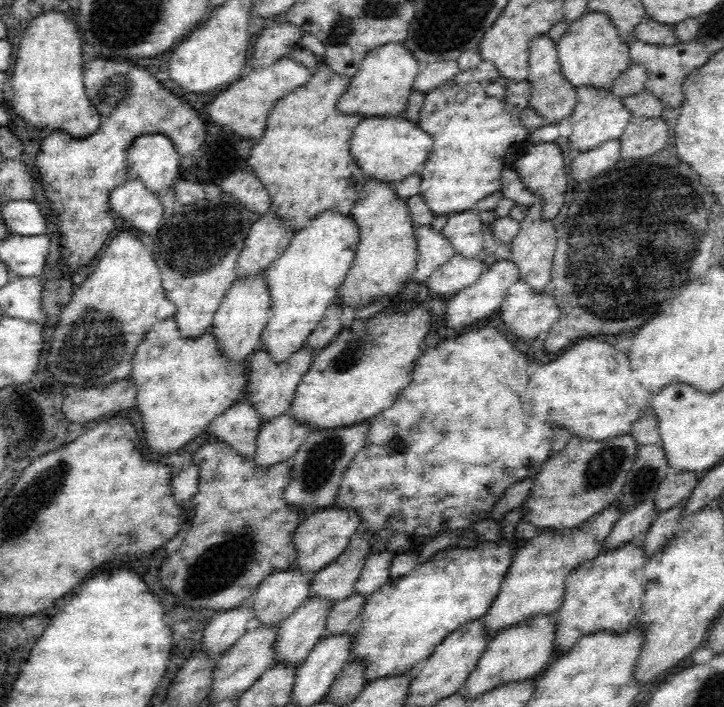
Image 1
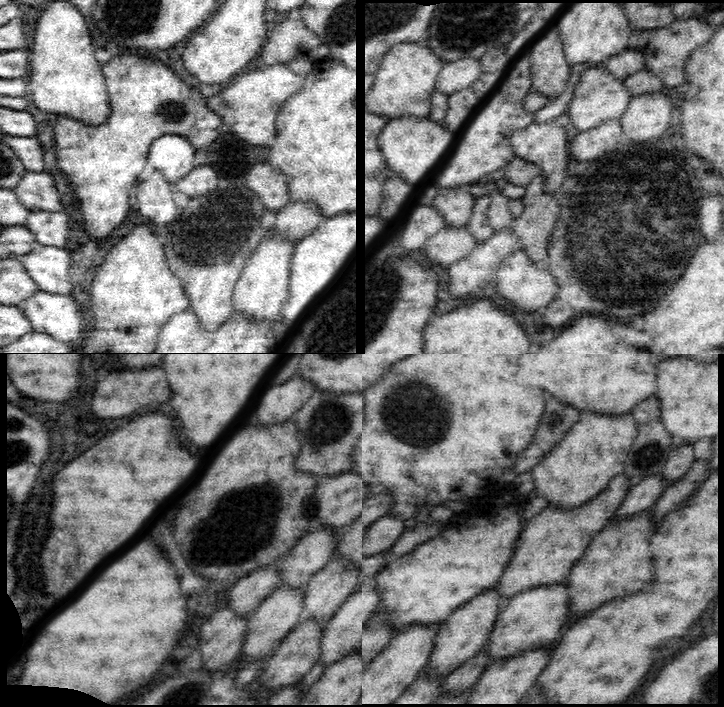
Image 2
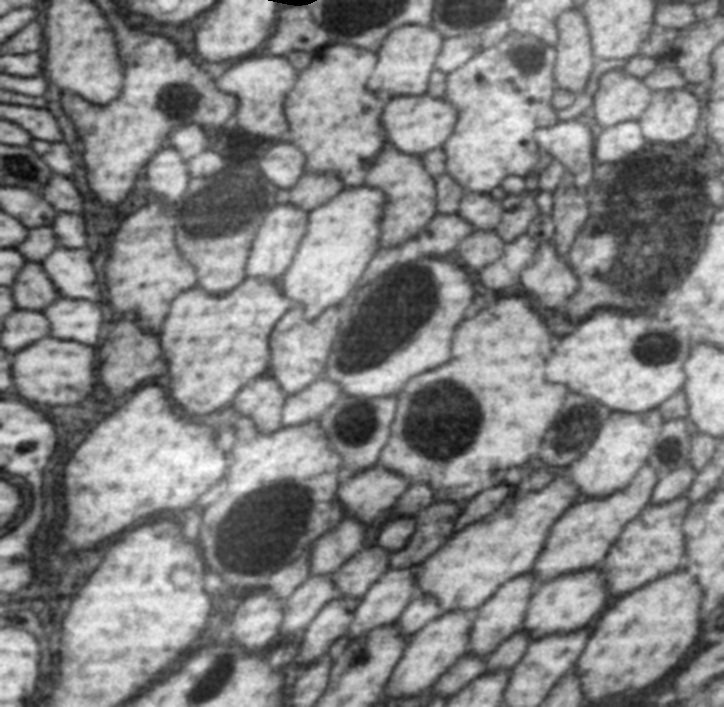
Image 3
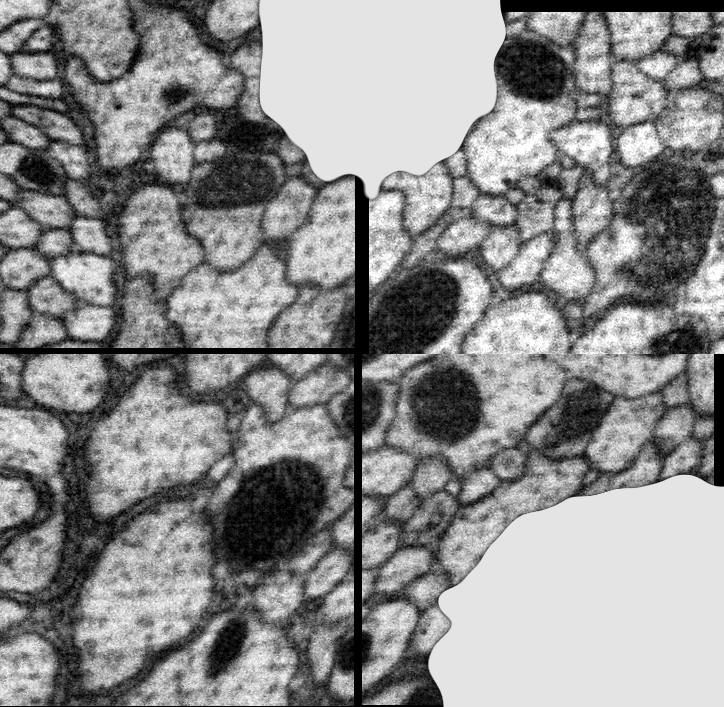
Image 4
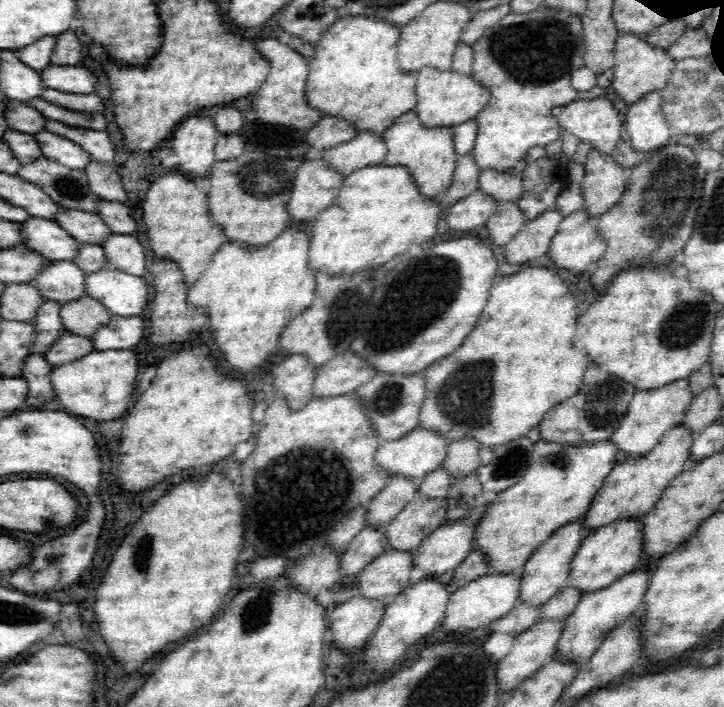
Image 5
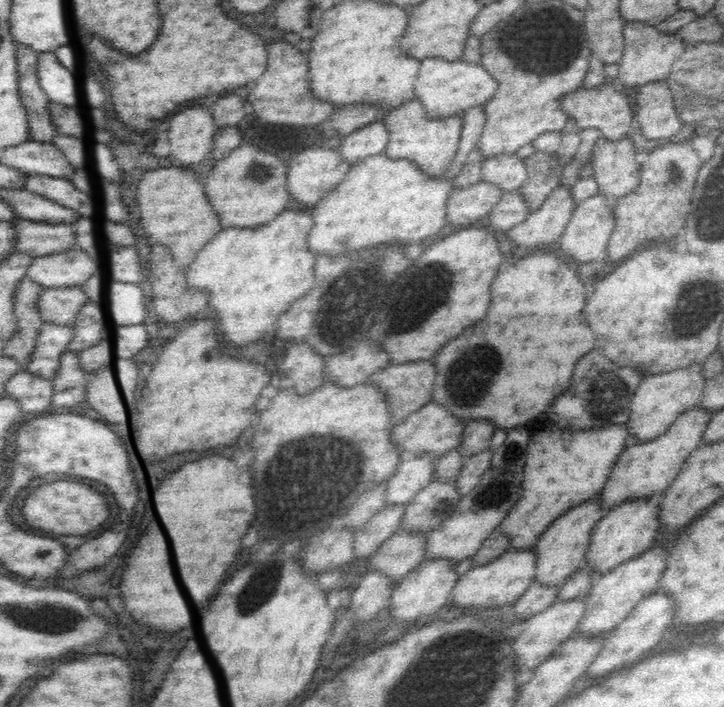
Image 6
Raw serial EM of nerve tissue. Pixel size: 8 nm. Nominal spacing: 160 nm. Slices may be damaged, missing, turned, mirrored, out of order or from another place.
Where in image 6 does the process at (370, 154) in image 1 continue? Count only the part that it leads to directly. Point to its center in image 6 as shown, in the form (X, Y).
(448, 88)

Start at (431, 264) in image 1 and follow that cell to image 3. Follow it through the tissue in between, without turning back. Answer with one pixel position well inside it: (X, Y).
(444, 233)

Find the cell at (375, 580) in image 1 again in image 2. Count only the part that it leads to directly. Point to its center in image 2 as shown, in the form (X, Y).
(384, 533)

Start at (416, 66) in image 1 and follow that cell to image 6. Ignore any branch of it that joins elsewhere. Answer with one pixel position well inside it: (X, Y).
(438, 28)

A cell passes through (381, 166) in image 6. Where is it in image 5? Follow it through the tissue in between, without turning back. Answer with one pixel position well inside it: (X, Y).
(380, 212)

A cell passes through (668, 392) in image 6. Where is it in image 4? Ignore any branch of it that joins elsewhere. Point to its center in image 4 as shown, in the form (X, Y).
(618, 440)

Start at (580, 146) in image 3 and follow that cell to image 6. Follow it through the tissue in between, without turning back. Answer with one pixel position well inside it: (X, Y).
(606, 108)

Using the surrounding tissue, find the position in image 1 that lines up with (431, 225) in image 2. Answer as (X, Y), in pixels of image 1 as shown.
(449, 241)

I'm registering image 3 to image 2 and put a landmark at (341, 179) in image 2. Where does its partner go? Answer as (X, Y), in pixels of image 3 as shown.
(336, 170)

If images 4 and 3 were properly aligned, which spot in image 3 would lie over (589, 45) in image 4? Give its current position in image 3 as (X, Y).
(583, 34)

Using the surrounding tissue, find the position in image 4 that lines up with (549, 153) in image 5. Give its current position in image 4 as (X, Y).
(555, 164)

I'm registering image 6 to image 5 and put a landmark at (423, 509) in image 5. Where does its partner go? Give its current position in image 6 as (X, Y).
(416, 511)

